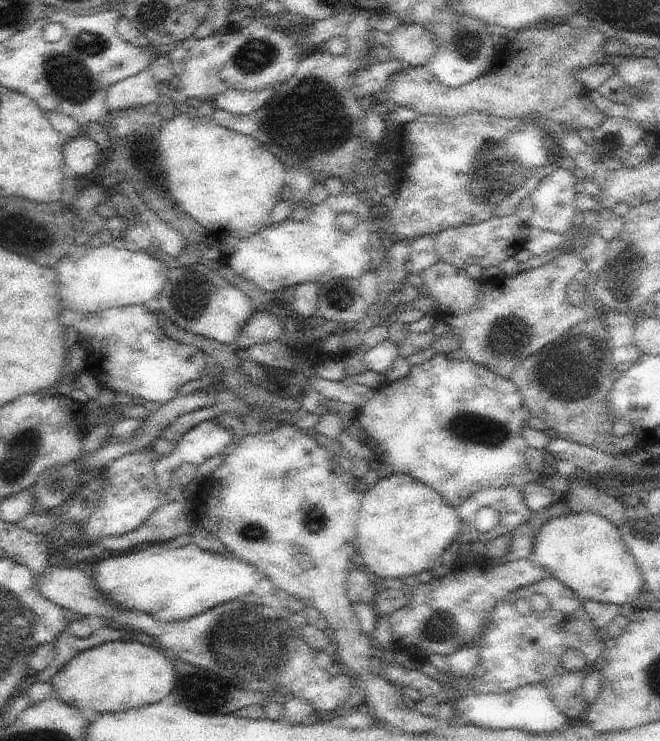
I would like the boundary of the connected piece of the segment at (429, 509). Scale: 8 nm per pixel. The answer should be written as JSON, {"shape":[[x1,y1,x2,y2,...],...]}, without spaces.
{"shape":[[393,473,367,490,360,508,357,544,364,568,375,580,404,579,432,569,460,530,458,510,444,496,407,474]]}

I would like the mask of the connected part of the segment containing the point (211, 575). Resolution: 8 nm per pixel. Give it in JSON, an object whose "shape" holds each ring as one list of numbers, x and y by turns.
{"shape":[[155,543,130,550,128,553,114,554,96,566,92,576,95,578,97,588,109,599,125,608,149,613,158,621,166,623,190,619,220,604,256,594,264,578,262,572,247,561,235,555,226,556,206,551,195,543,188,544,184,548,176,548,176,550,170,550,162,543]]}

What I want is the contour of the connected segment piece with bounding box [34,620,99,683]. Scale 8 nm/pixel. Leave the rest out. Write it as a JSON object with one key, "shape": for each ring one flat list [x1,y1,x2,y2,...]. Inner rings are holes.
{"shape":[[69,620,66,629,55,641,57,651,56,657,45,670,34,674,36,676,36,681,42,683,47,681,52,682,56,674,61,672,66,667,66,664,69,664,80,652,99,646,98,642,96,642,96,636,92,636,88,639,77,638,72,634,70,626,71,620]]}

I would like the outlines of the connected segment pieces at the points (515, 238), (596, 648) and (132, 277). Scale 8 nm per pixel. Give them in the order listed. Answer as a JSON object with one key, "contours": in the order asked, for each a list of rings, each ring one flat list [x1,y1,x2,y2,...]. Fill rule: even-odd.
{"contours":[[[515,213,439,233,435,238,435,250,439,255,439,261,446,262,458,269,465,270,473,264,480,265,484,270,489,267,499,268,508,258,515,257,520,250,525,248,528,234,528,226]],[[551,576,534,585,516,589,505,599,495,605,493,620,487,628,480,652,480,663,485,672,482,677,475,677,471,682,474,691,478,693,508,693,521,687,530,687,534,684,545,685,551,693,553,704,562,712,570,722,579,721,584,717,588,704,583,694,583,681,594,670,593,666,606,653,604,641,597,634,597,629,592,625,590,618,584,611,583,604,577,600,574,592,570,591,562,582],[542,594,550,602,550,608,544,612,536,612,532,607,532,598],[571,649,582,651,586,659,586,666,579,672,568,672,562,666,564,654]],[[88,244,72,250,56,271,60,276,57,294,66,308,93,315,98,310,135,305,153,305,166,287,171,268,152,253,116,249,112,244,90,247]]]}

